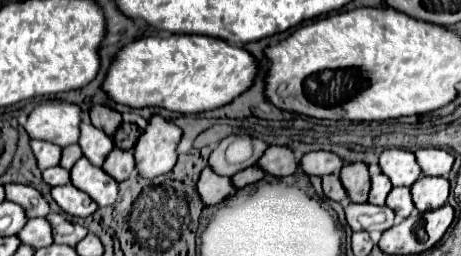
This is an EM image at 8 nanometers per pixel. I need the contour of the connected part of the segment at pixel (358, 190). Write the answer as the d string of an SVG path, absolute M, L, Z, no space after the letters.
M364 162L346 164L340 170L340 182L350 198L350 202L366 202L370 190L370 174Z

